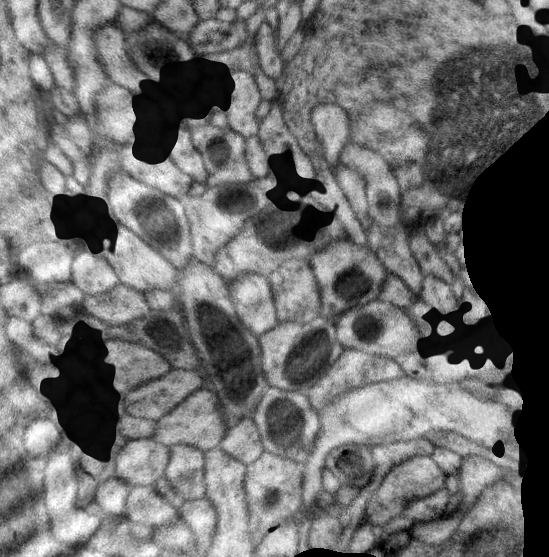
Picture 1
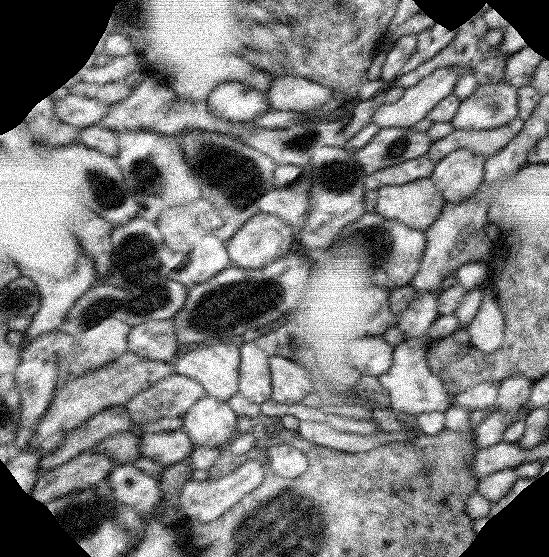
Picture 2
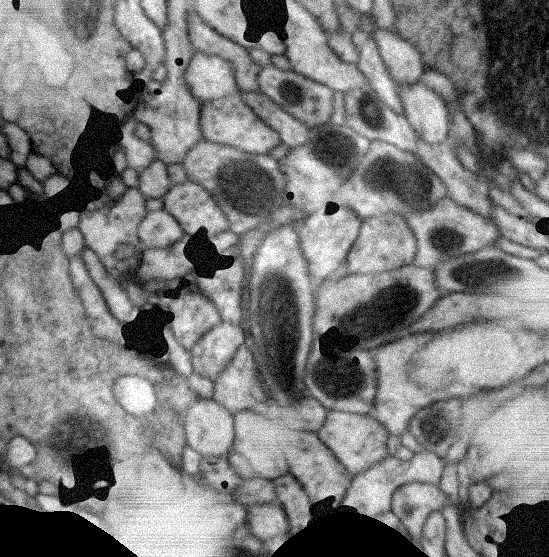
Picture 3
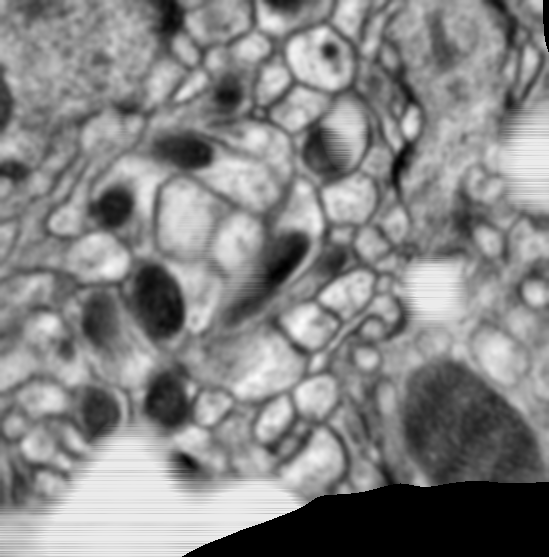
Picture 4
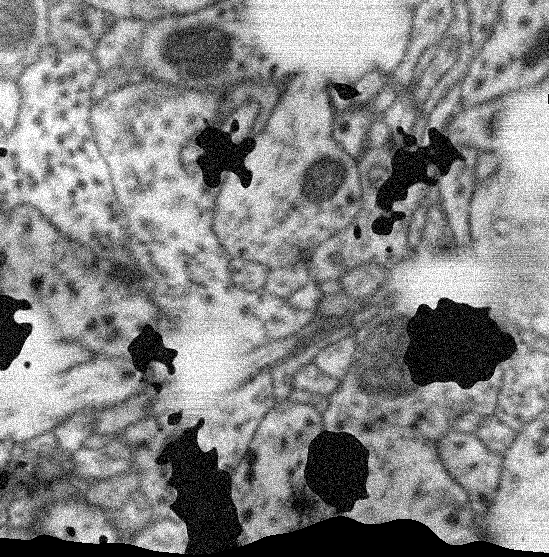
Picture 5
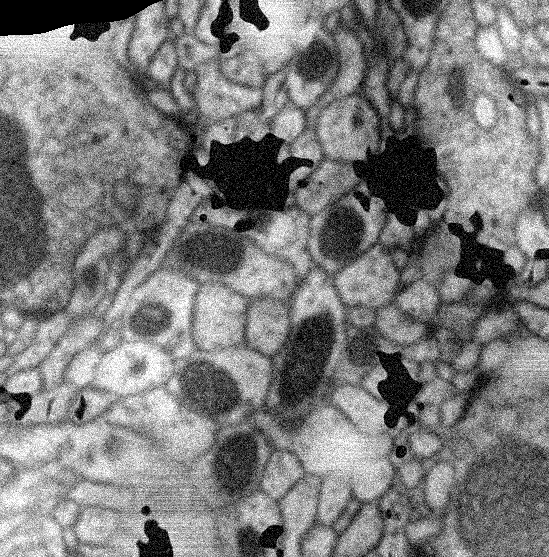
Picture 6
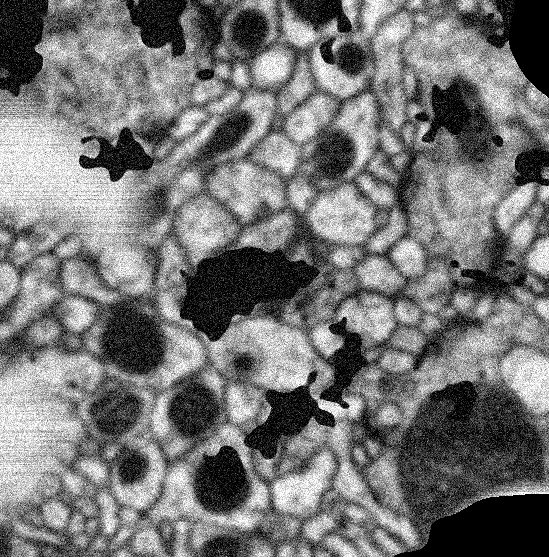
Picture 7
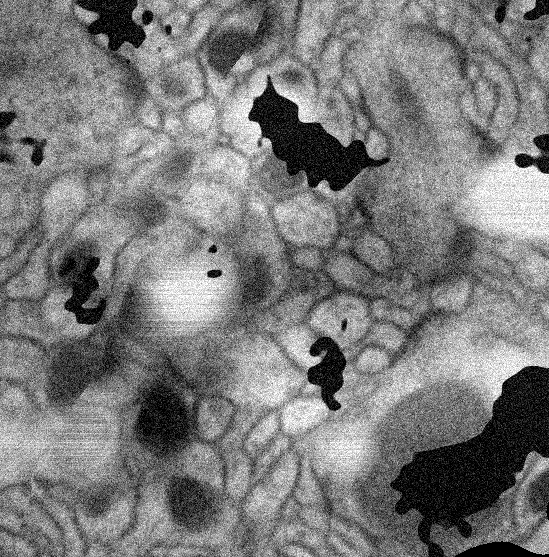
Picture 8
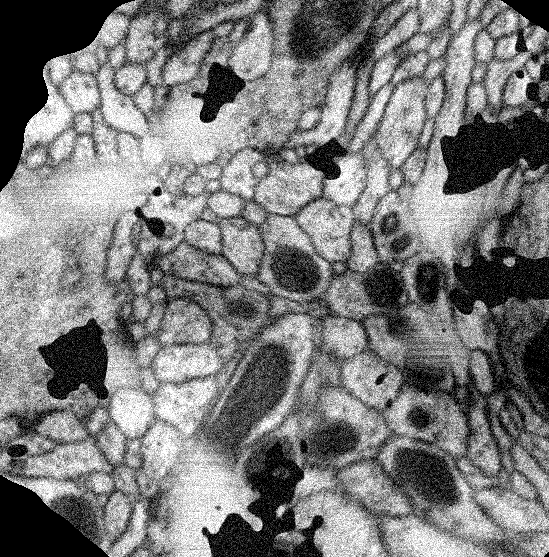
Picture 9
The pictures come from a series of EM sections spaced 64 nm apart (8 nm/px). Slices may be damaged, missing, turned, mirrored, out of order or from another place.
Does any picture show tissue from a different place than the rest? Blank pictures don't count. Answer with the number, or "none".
5

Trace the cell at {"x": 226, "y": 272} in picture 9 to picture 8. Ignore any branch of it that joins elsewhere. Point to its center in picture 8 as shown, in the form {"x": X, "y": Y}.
{"x": 350, "y": 274}

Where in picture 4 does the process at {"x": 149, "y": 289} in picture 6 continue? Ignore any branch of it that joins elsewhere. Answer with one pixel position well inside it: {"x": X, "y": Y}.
{"x": 126, "y": 197}

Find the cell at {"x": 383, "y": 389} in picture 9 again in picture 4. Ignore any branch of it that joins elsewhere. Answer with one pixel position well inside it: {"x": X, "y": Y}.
{"x": 188, "y": 211}

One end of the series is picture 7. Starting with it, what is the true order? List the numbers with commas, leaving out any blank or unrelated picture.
7, 8, 4, 6, 1, 2, 3, 9

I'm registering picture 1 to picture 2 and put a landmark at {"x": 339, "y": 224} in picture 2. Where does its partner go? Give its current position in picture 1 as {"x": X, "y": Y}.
{"x": 198, "y": 229}

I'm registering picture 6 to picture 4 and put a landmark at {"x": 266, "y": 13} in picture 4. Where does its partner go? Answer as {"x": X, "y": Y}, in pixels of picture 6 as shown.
{"x": 298, "y": 90}

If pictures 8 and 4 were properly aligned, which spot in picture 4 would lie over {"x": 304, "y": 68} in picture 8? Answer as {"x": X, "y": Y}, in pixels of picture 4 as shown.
{"x": 343, "y": 41}

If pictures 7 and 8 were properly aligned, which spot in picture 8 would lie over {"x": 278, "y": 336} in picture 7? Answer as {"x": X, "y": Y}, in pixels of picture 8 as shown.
{"x": 248, "y": 346}

